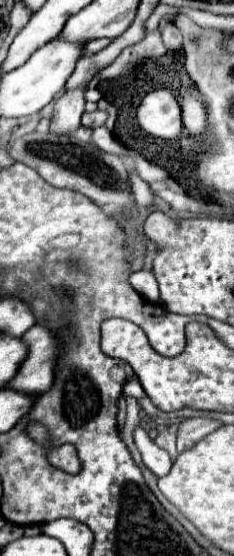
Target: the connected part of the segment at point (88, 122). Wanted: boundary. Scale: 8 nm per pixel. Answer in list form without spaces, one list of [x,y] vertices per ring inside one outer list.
[[[102,110],[86,112],[86,114],[82,116],[82,126],[84,126],[84,128],[98,128],[98,126],[102,126],[104,122],[106,122],[106,112],[102,112]]]

